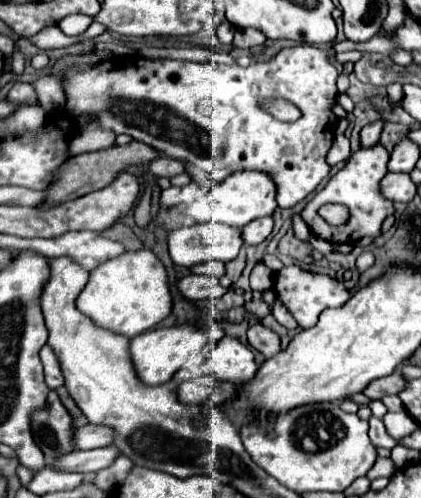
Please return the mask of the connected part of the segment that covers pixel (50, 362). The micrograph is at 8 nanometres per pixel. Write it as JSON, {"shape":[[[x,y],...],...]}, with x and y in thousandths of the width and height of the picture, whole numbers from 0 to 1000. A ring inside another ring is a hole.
{"shape":[[[105,695],[95,703],[95,723],[105,731],[105,759],[109,759],[109,775],[119,783],[133,783],[138,775],[152,771],[152,755],[143,747],[143,731],[138,719],[128,715],[128,707],[114,707],[114,695]]]}

